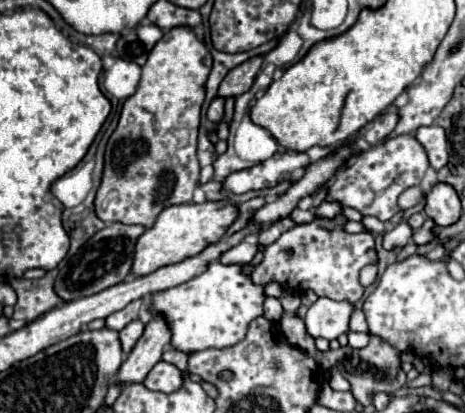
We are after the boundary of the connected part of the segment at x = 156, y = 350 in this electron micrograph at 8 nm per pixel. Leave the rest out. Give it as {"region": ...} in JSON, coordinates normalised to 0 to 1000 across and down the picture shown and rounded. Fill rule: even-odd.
{"region":[[[331,763],[327,777],[314,787],[305,816],[262,879],[249,923],[254,927],[305,927],[318,898],[344,874],[353,840],[366,831],[366,792],[348,763]]]}

